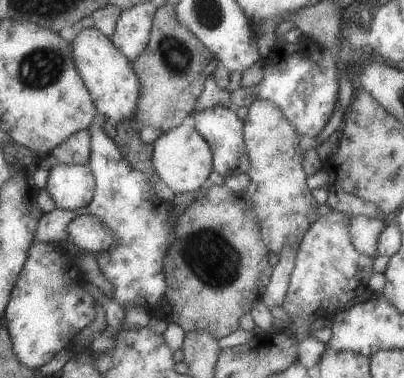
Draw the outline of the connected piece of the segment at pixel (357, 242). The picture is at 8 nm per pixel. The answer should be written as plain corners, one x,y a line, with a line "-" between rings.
378,215
376,218
366,216
350,216
348,225
348,237
352,247
360,253
372,259
379,254
376,251
378,237
382,233
387,220

